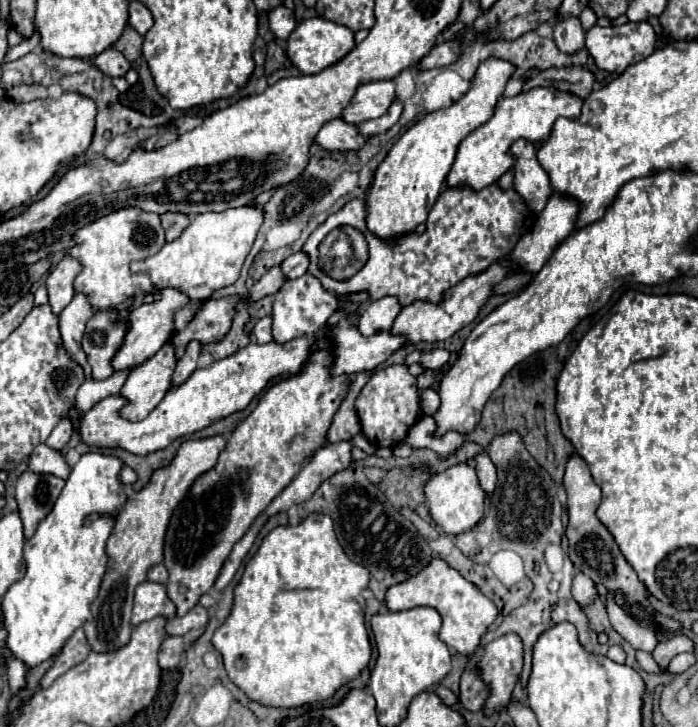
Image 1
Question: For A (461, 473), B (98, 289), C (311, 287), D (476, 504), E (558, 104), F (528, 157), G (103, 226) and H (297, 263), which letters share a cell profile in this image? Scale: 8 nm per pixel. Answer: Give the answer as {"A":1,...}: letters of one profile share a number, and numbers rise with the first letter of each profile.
{"A":1,"B":2,"C":3,"D":1,"E":4,"F":5,"G":2,"H":6}

